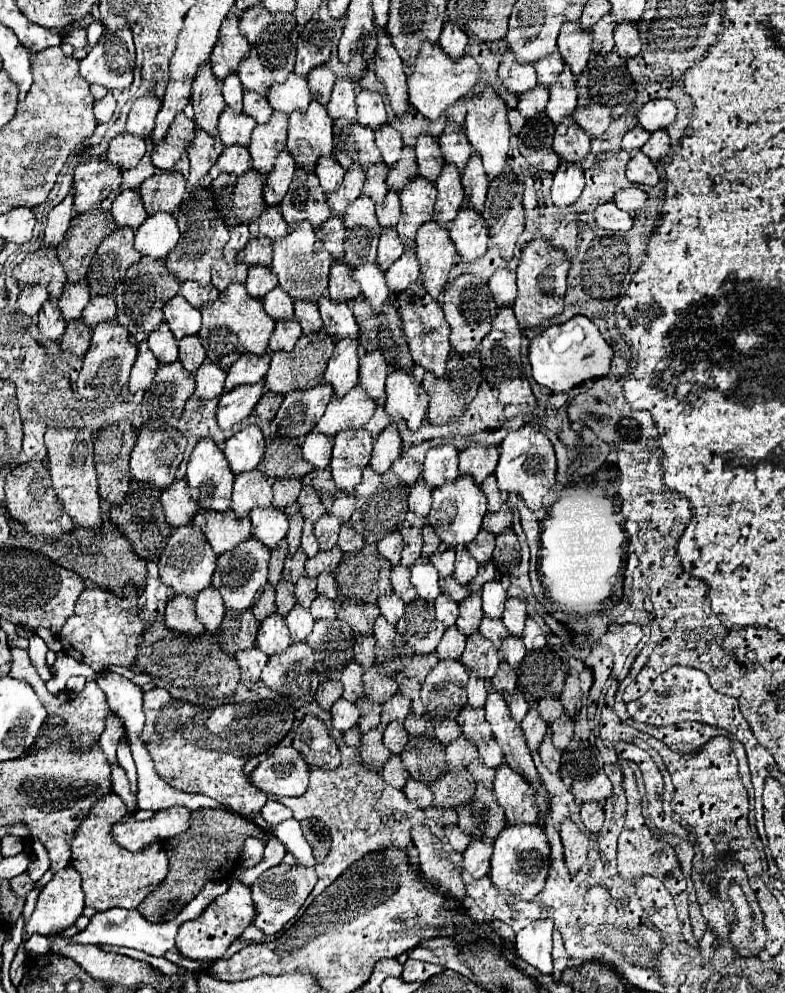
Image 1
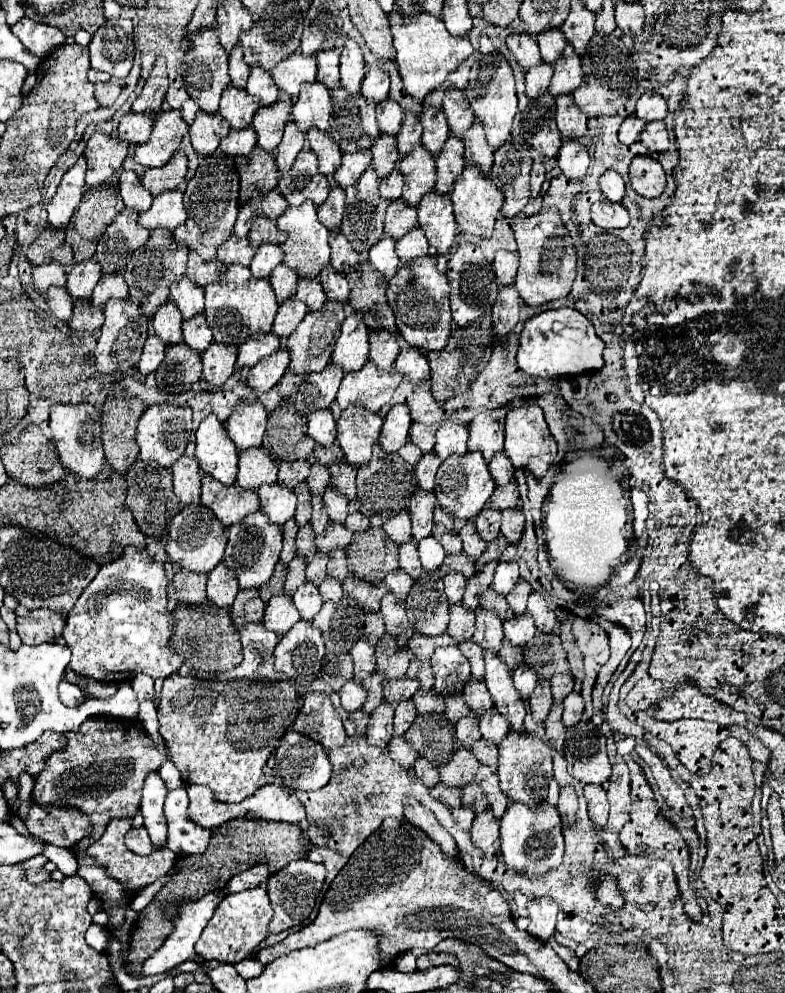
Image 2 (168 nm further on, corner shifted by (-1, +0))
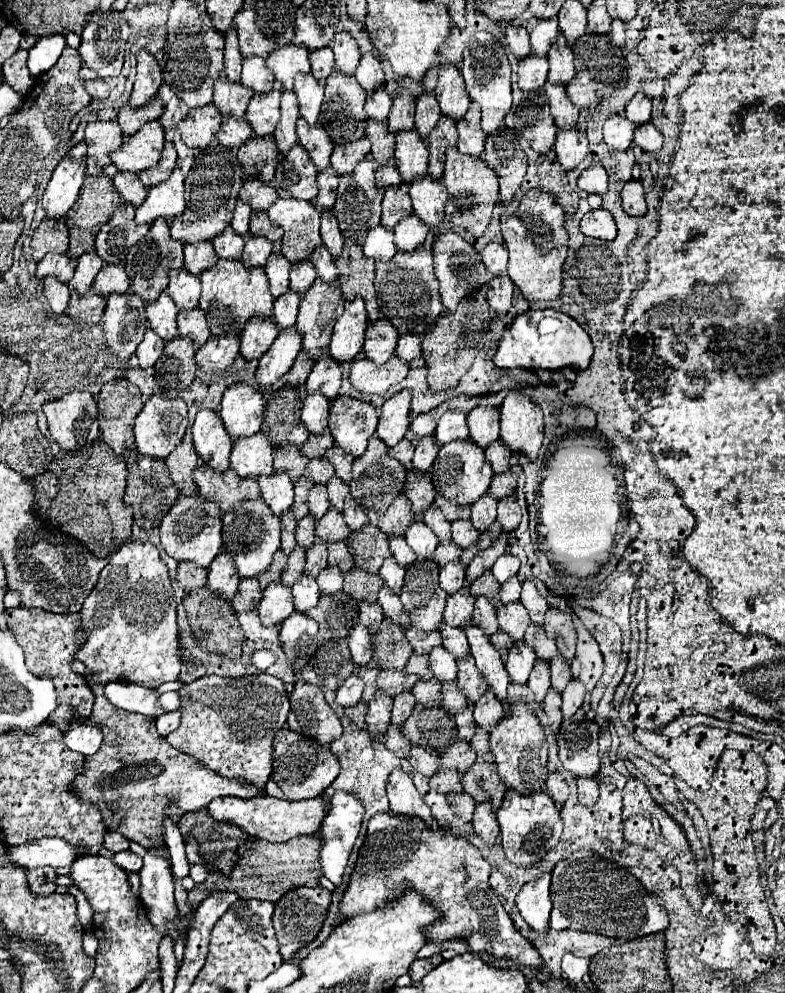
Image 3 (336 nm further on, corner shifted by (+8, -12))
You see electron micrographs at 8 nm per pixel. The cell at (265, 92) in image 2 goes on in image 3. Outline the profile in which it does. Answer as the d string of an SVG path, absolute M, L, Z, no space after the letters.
M245 59L243 61L243 75L241 75L241 85L251 87L255 93L265 95L271 91L275 79L269 75L269 69L265 67L263 59Z

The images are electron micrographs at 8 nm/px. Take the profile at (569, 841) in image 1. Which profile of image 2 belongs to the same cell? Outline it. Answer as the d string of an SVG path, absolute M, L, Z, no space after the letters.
M562 787L560 789L560 797L558 797L558 811L562 815L562 821L564 825L572 823L574 821L574 815L576 815L576 809L578 809L578 801L576 801L576 791L574 787Z

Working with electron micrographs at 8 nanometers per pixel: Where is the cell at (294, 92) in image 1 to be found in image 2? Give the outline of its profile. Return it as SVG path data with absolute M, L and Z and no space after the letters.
M296 51L294 55L288 55L282 63L278 63L278 67L274 67L274 71L270 73L274 75L280 91L298 95L304 81L316 81L316 57Z

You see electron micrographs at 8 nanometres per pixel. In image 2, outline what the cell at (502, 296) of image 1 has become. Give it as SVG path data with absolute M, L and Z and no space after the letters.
M496 251L496 257L494 257L494 271L496 271L496 277L502 285L512 285L514 283L514 277L516 277L516 269L518 269L518 253L512 253L512 251Z

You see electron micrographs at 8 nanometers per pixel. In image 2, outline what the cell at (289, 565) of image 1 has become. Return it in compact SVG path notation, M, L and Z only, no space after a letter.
M304 525L298 529L298 537L296 537L296 547L300 555L306 555L306 561L310 561L314 557L316 545L314 545L314 529L312 525Z

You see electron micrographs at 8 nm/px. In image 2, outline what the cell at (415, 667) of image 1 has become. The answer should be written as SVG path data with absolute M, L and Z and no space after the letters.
M414 633L414 637L410 639L410 647L412 647L412 655L416 659L430 659L432 653L436 651L436 647L446 647L450 643L454 643L454 639L448 633L442 633L438 637L426 637L420 633Z

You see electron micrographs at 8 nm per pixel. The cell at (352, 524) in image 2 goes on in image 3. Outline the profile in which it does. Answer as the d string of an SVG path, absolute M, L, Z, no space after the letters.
M351 497L345 499L343 519L345 519L345 523L347 523L347 527L349 527L351 531L357 531L359 527L363 527L363 525L367 523L367 515L365 515L365 511L363 511Z

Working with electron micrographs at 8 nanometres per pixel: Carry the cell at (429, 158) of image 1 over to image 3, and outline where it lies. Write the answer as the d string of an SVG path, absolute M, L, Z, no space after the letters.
M423 93L419 99L417 99L417 113L415 113L415 131L427 139L429 133L435 129L437 121L441 119L441 111L437 107L437 101L435 101L435 95L433 93Z

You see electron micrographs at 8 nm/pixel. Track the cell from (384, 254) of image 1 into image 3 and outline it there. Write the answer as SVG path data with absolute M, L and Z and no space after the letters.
M399 187L397 191L389 191L383 195L383 215L381 215L381 225L389 231L395 229L395 225L409 217L413 213L411 209L411 199L407 195L405 187Z

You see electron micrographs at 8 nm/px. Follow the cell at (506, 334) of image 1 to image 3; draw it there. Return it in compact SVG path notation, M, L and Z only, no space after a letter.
M507 275L493 277L487 283L487 303L491 311L495 311L495 315L505 315L511 307L511 299L513 299L513 283Z

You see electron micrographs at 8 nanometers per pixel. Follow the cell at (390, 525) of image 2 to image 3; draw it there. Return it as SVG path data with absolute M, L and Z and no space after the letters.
M405 493L399 495L397 499L393 499L393 503L387 507L387 511L383 515L371 513L369 521L389 537L391 535L405 535L409 523L413 521L413 511L411 511L411 505L409 505Z

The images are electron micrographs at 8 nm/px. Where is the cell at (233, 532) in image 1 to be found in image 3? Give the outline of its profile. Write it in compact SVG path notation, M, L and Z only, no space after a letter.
M201 463L193 471L193 481L197 483L199 495L207 501L219 503L219 509L223 513L233 511L233 507L239 501L259 497L257 481L255 479L237 479L237 475L233 475L231 469L225 471L225 475L217 475L217 473L213 473L211 467L205 467L205 463Z

